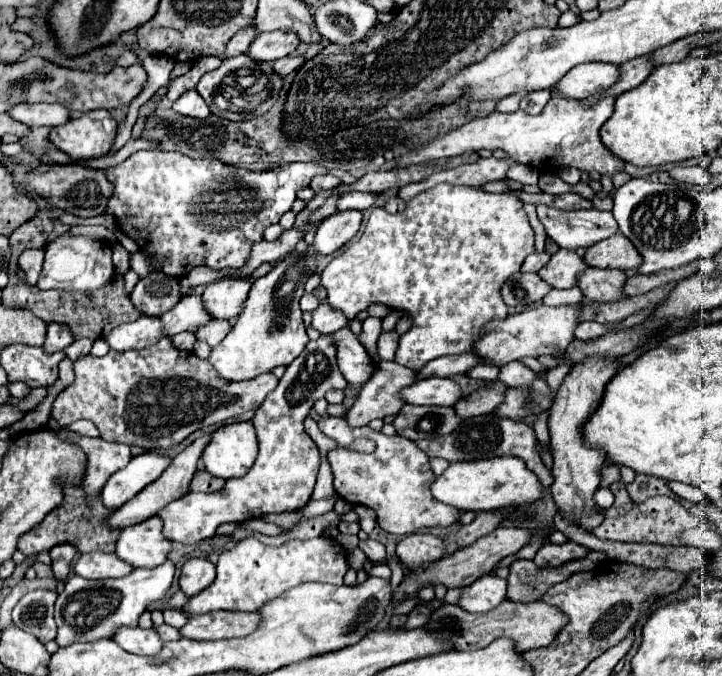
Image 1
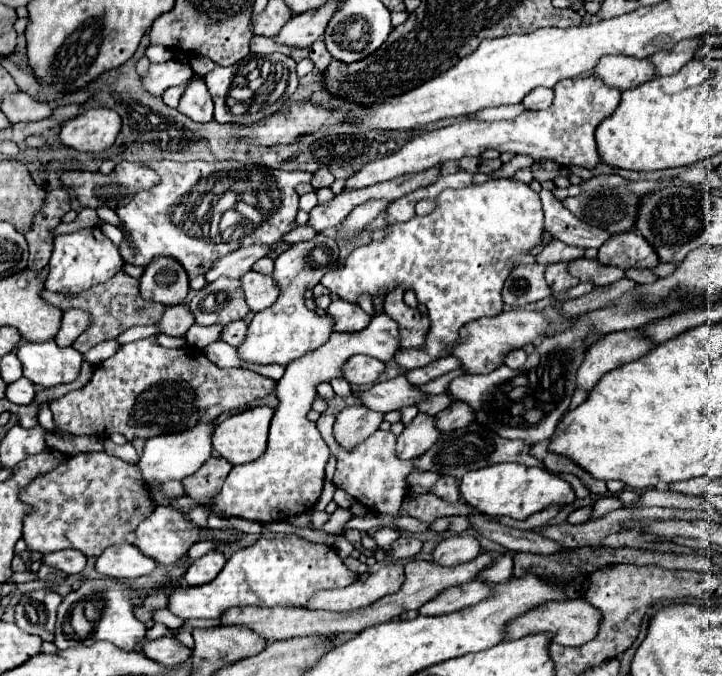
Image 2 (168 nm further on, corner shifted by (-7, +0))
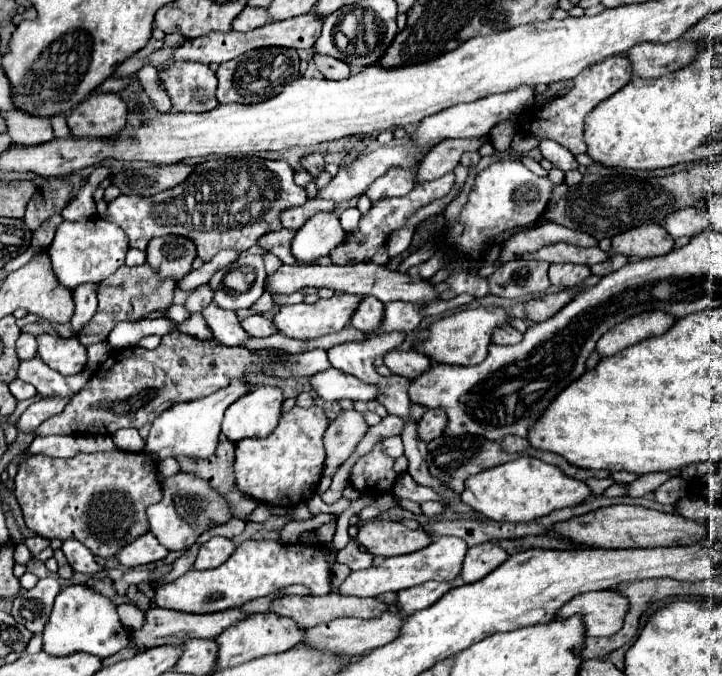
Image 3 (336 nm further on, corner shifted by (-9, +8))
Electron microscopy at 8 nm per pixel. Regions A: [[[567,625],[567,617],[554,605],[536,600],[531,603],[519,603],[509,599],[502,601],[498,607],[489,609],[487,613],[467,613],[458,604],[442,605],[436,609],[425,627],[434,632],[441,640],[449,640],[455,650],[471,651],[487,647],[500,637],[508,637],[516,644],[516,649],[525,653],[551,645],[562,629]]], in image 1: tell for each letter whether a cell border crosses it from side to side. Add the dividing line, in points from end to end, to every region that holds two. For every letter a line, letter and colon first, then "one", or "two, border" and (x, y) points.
A: one

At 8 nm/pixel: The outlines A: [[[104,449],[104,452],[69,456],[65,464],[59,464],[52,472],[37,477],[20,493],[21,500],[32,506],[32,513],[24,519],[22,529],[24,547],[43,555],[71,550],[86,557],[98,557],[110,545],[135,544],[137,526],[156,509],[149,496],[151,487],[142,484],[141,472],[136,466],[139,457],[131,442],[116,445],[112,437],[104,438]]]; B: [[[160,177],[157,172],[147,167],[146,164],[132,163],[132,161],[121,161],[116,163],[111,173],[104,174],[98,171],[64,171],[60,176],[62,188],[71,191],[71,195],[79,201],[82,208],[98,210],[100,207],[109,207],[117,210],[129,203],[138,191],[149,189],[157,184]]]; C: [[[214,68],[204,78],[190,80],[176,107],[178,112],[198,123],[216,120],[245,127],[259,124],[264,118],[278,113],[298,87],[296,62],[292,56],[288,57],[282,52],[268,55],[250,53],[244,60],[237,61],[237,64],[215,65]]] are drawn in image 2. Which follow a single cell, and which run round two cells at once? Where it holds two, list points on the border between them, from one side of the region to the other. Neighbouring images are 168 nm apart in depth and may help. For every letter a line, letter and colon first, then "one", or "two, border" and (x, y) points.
A: two, border (104, 452), (120, 458), (135, 464)
B: one
C: two, border (204, 78), (204, 85), (213, 103), (214, 119)

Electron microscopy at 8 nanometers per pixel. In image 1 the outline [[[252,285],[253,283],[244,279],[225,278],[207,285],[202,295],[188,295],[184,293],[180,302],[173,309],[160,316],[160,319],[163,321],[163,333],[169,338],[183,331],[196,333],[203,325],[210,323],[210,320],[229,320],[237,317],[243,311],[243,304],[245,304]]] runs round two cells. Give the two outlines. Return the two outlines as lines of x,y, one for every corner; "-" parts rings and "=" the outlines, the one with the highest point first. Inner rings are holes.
225,278
207,285
202,293
203,308
213,319
229,320
243,311
243,304
253,283
244,279
=
184,293
180,302
173,309
160,316
163,321
163,333
169,338
183,331
196,333
203,325
213,320
206,308
203,308
201,295

